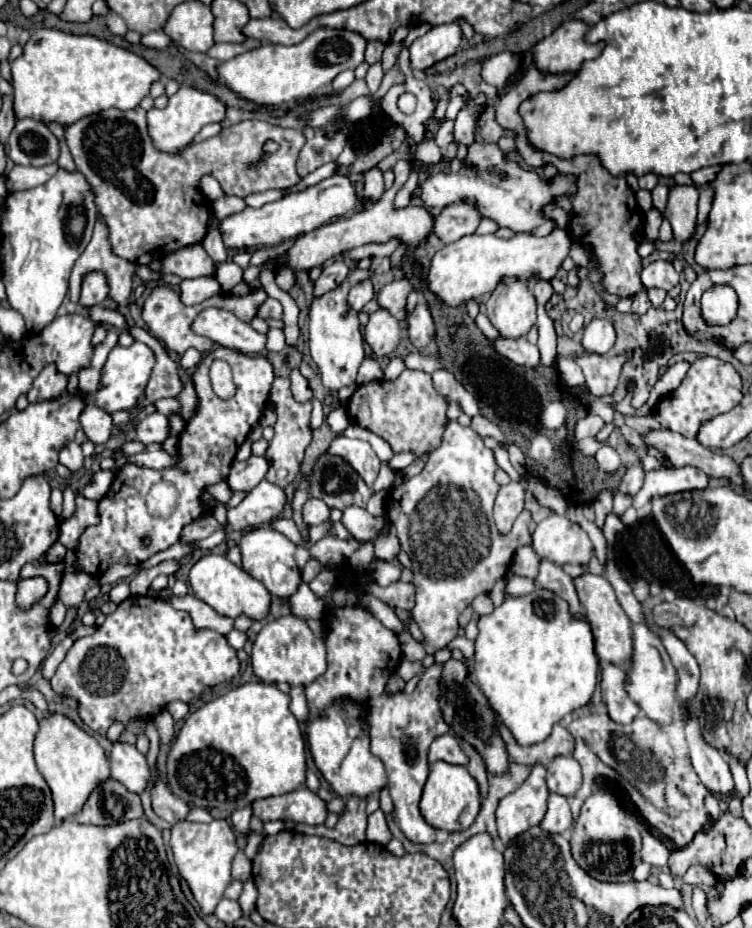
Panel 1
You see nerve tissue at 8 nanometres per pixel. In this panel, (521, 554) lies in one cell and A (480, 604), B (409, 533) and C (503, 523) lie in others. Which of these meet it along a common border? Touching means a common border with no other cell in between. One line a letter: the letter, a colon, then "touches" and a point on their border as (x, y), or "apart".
A: apart
B: touches (515, 552)
C: apart

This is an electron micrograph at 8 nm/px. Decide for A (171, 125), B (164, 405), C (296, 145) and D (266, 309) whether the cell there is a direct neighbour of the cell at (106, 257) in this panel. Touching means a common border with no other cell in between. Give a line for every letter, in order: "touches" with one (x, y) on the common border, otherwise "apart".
A: apart
B: apart
C: touches (111, 246)
D: apart

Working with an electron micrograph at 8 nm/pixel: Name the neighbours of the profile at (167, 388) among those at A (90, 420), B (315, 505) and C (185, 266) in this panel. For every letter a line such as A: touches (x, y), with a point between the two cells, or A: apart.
A: apart
B: apart
C: apart

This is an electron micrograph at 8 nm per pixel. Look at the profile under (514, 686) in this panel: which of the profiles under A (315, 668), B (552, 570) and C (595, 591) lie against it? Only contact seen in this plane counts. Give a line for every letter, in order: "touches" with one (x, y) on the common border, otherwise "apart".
A: apart
B: touches (563, 599)
C: touches (592, 636)

